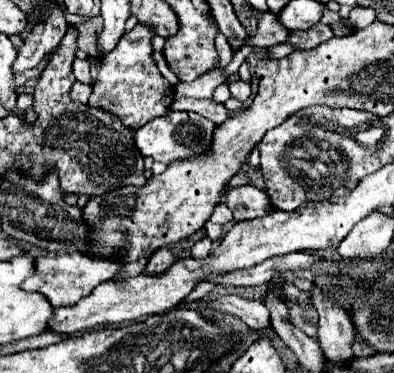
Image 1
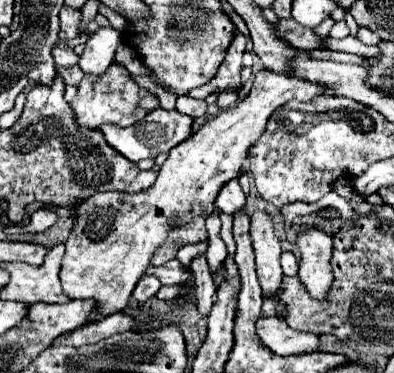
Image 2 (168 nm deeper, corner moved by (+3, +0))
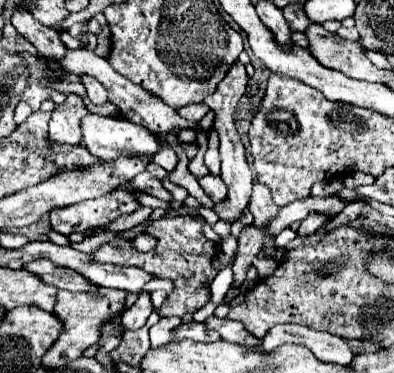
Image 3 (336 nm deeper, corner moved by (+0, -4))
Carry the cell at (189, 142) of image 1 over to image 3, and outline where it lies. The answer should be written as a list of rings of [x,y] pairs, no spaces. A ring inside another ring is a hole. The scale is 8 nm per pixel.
[[[87,115],[81,119],[81,129],[83,129],[83,147],[95,155],[101,161],[111,161],[117,159],[121,155],[125,157],[133,157],[133,155],[155,155],[163,145],[161,145],[161,137],[157,137],[155,133],[147,131],[145,127],[125,121],[125,119],[117,119],[117,117],[103,117],[103,115]]]

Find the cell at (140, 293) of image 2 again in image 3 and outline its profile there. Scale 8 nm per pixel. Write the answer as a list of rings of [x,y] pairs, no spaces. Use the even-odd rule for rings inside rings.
[[[141,293],[139,299],[135,301],[135,305],[121,315],[121,327],[127,331],[141,329],[147,323],[151,311],[153,311],[153,305],[149,301],[149,293]]]

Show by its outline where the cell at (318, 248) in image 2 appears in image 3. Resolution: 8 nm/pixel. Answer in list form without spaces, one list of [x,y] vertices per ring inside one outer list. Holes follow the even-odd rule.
[[[311,213],[307,219],[301,221],[301,227],[297,231],[299,237],[305,237],[305,235],[313,235],[319,227],[323,227],[327,221],[331,219],[331,215],[325,215],[325,213]]]

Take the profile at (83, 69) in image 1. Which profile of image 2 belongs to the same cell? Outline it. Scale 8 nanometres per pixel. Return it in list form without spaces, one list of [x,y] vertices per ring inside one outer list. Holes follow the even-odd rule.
[[[60,41],[56,47],[54,47],[54,61],[56,61],[56,65],[60,65],[60,67],[74,67],[74,65],[78,65],[76,61],[78,61],[78,55],[74,53],[74,49],[70,49],[64,41]]]

